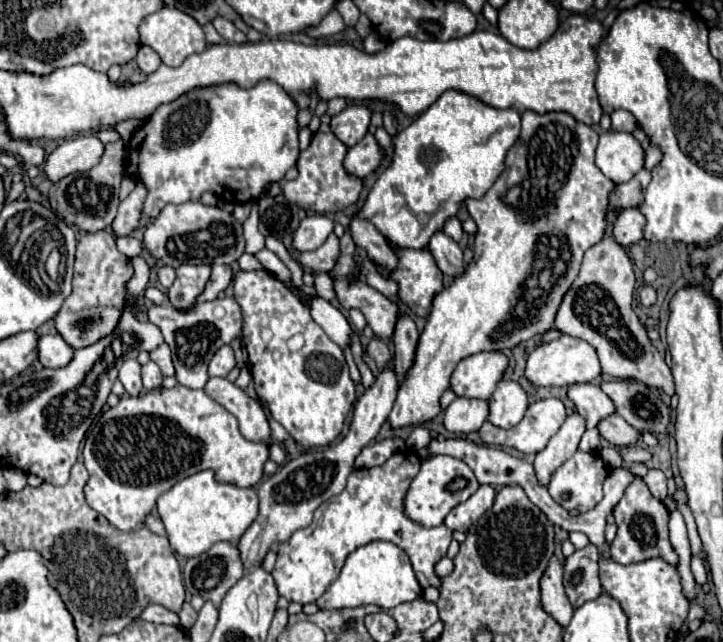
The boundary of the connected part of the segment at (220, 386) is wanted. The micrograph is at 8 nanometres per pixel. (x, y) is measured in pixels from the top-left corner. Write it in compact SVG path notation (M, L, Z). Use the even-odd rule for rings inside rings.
M210 377L204 387L204 393L208 393L226 411L236 415L240 423L240 433L248 441L272 445L272 429L268 425L268 419L262 407L254 399L250 399L242 389L238 389L228 379Z

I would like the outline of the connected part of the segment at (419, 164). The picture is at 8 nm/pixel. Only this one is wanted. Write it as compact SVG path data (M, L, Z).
M444 91L410 127L396 131L394 119L384 115L384 129L394 141L394 157L388 167L376 179L364 207L358 211L360 217L372 221L384 237L388 237L398 247L422 249L428 245L436 231L442 231L444 223L456 217L462 201L480 199L494 185L496 177L504 171L504 159L508 149L516 143L520 135L520 115L514 109L494 109L470 97L462 91Z

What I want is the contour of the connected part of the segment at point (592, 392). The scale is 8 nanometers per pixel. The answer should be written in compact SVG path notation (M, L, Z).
M588 383L570 385L566 395L576 405L576 411L584 417L586 429L596 427L600 419L614 413L614 403L596 385L588 385Z

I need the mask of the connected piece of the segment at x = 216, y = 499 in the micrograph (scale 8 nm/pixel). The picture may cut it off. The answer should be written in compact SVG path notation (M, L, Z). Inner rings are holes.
M212 471L194 473L158 497L158 513L168 531L172 549L182 557L198 557L214 543L236 543L258 515L258 495L230 483L218 483Z

